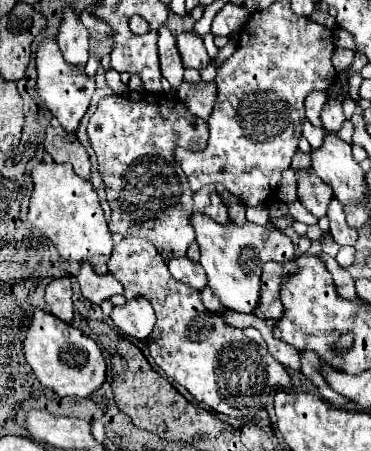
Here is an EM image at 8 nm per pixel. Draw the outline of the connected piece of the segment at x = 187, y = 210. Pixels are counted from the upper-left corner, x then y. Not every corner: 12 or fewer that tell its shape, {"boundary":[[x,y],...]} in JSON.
{"boundary":[[148,90],[104,96],[88,136],[110,232],[186,256],[190,216],[230,222],[180,182],[174,148],[208,124]]}

